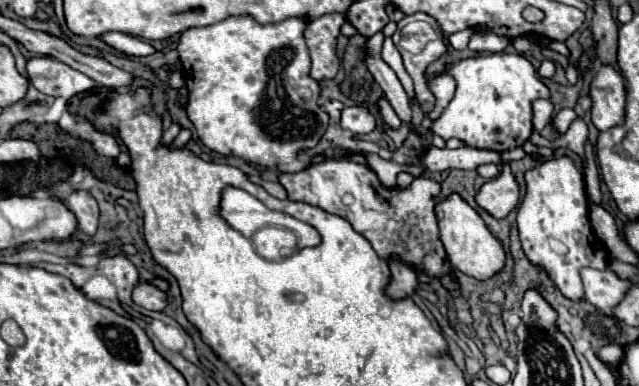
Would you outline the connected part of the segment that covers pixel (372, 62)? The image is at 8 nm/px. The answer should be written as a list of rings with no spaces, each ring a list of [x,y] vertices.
[[[376,33],[366,41],[366,49],[370,51],[370,57],[368,57],[368,63],[366,63],[368,71],[372,73],[372,77],[384,89],[384,93],[386,93],[390,105],[394,107],[394,111],[398,113],[398,117],[412,127],[412,111],[410,111],[410,105],[408,105],[408,97],[406,97],[396,73],[380,57],[382,43],[384,43],[384,33]]]

